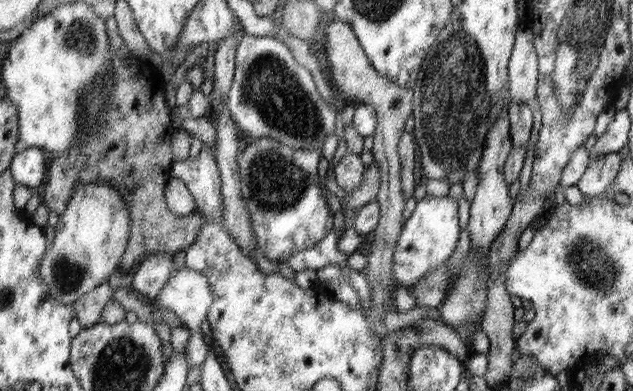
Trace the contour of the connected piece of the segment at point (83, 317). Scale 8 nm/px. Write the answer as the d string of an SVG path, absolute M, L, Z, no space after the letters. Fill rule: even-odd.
M101 283L95 290L81 295L72 303L75 317L84 328L102 321L104 307L112 301L114 290L108 283Z

